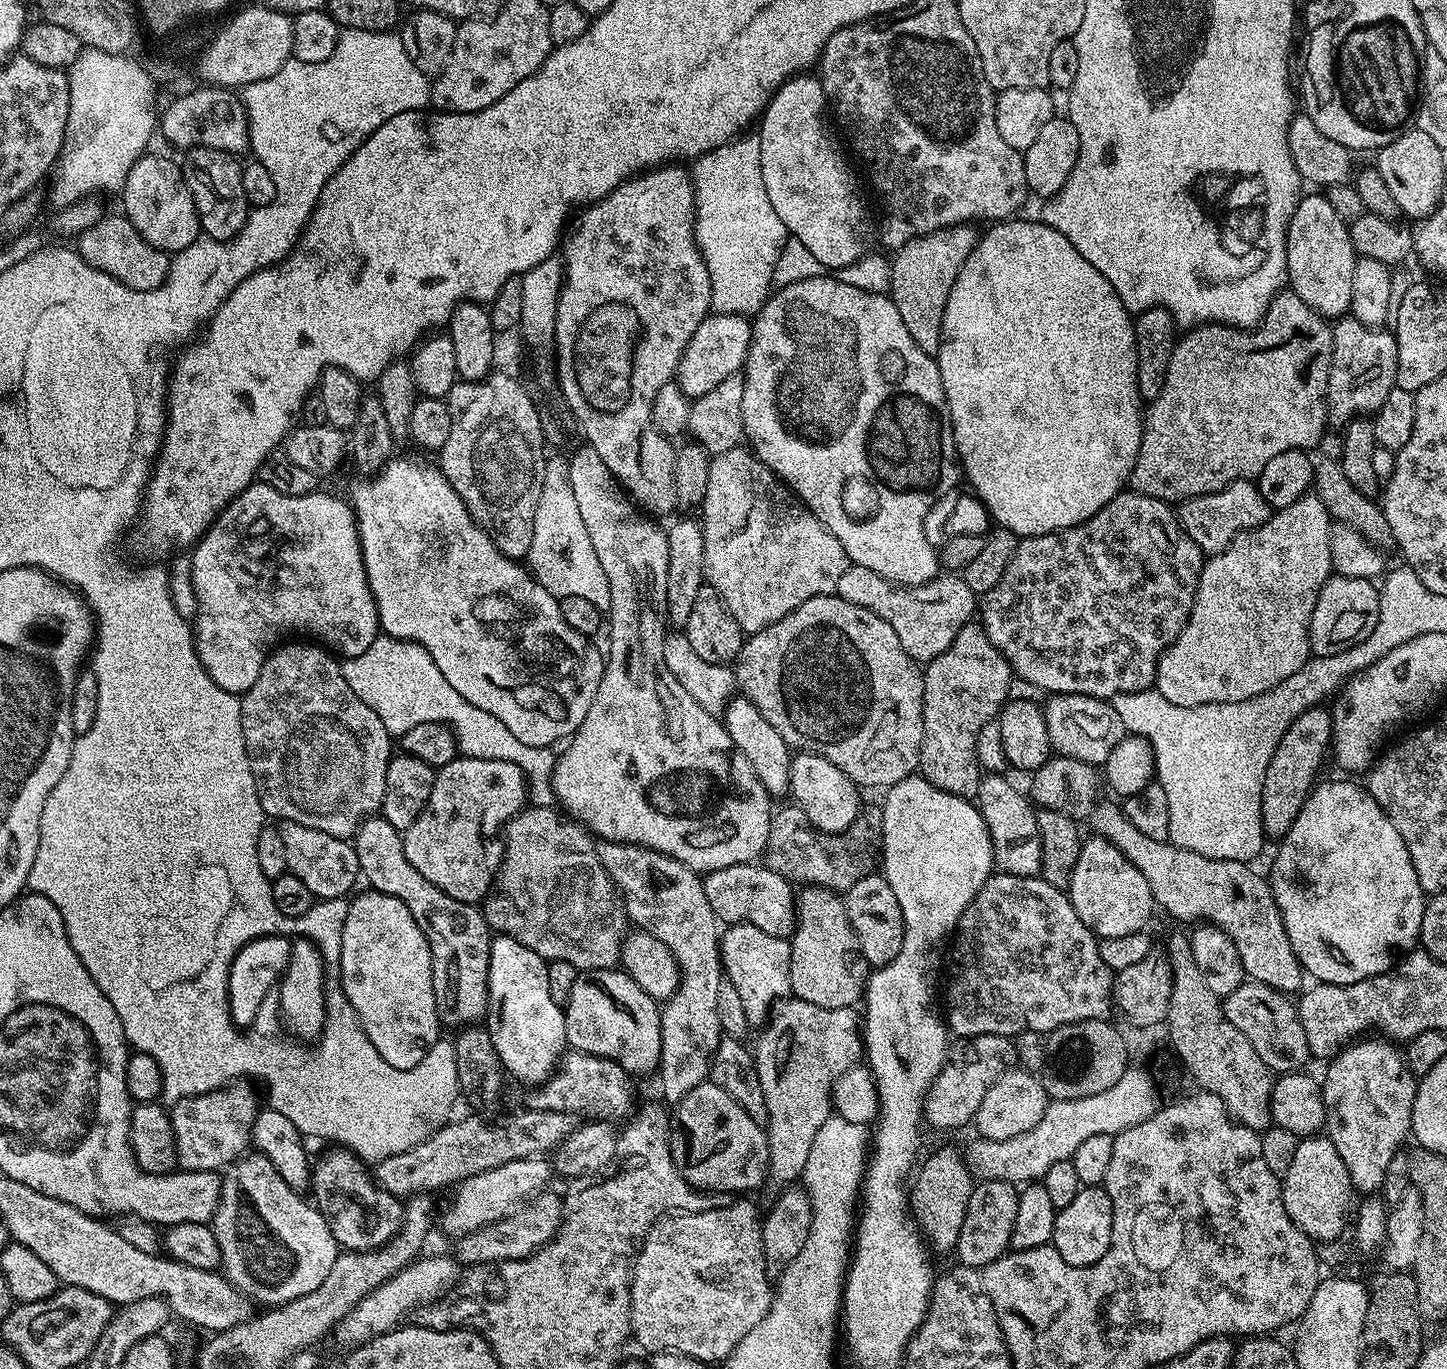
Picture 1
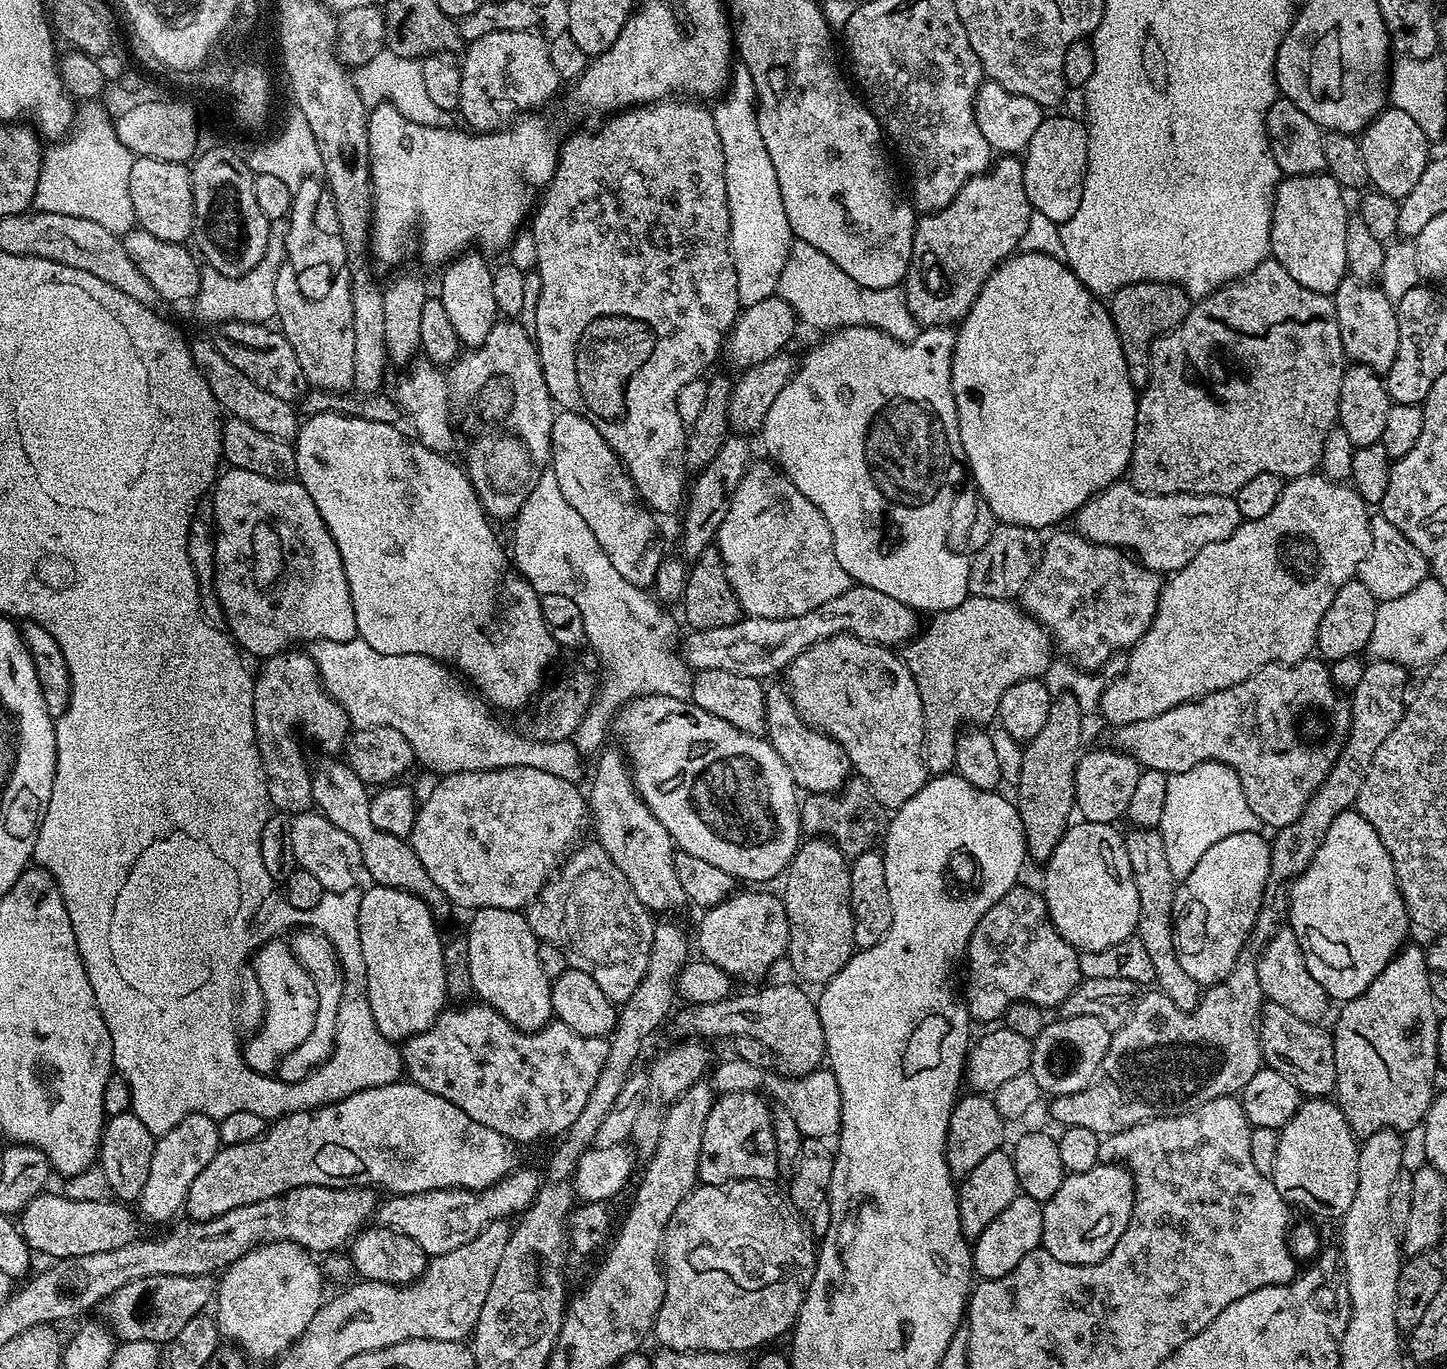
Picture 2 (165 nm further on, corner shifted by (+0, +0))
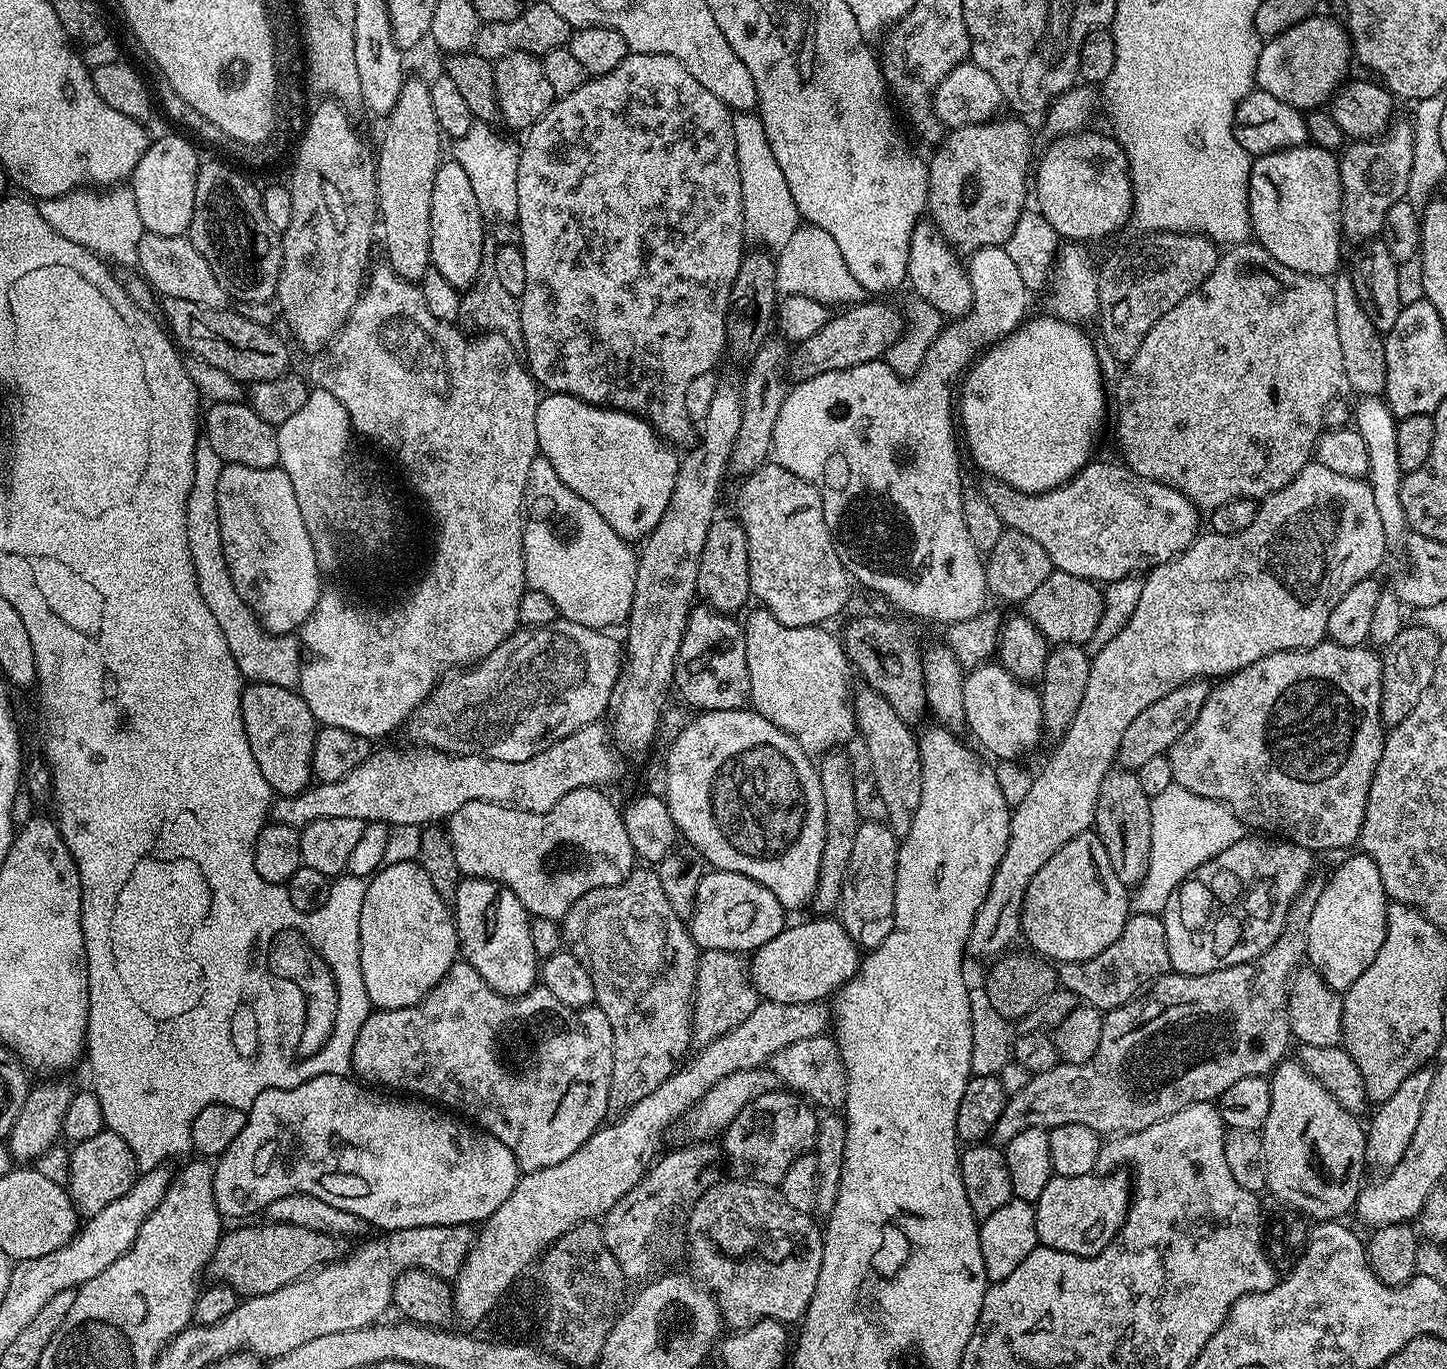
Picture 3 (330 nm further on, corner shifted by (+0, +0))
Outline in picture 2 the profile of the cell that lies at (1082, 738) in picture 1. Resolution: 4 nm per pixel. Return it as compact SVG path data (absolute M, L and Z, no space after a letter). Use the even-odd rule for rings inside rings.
M1320 658L1299 660L1297 664L1267 664L1262 670L1250 674L1250 678L1226 690L1174 706L1174 710L1166 710L1166 714L1154 718L1119 725L1113 731L1116 733L1111 743L1119 751L1134 757L1141 769L1153 768L1165 774L1185 772L1211 760L1229 764L1242 784L1250 810L1254 810L1261 825L1268 827L1269 824L1272 830L1285 828L1302 814L1306 802L1310 802L1326 774L1330 774L1350 730L1352 710L1349 701L1332 685L1328 669L1329 665Z

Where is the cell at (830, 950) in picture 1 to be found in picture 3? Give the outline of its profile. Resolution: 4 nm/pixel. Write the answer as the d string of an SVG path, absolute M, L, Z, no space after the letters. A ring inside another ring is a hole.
M833 750L821 755L818 760L818 771L822 782L822 798L826 802L826 818L828 819L828 840L824 844L824 860L820 863L820 877L816 883L816 892L812 895L811 907L816 907L820 914L837 907L842 894L842 886L846 878L846 870L850 862L850 850L854 850L854 834L858 834L858 826L862 823L858 814L858 802L854 798L856 779L852 773L852 764L848 753L844 750Z

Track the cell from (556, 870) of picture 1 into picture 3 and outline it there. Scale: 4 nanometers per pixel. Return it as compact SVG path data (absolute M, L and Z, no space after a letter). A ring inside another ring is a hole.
M633 871L623 884L590 890L570 906L562 921L567 951L573 952L578 962L586 966L594 982L595 1007L610 1018L610 1030L614 1034L614 1066L610 1074L608 1116L612 1118L624 1116L638 1106L646 1094L654 1094L654 1090L676 1071L678 1061L685 1055L683 1052L693 1043L692 997L696 995L701 949L692 941L692 933L685 921L674 914L655 871L640 871Z

